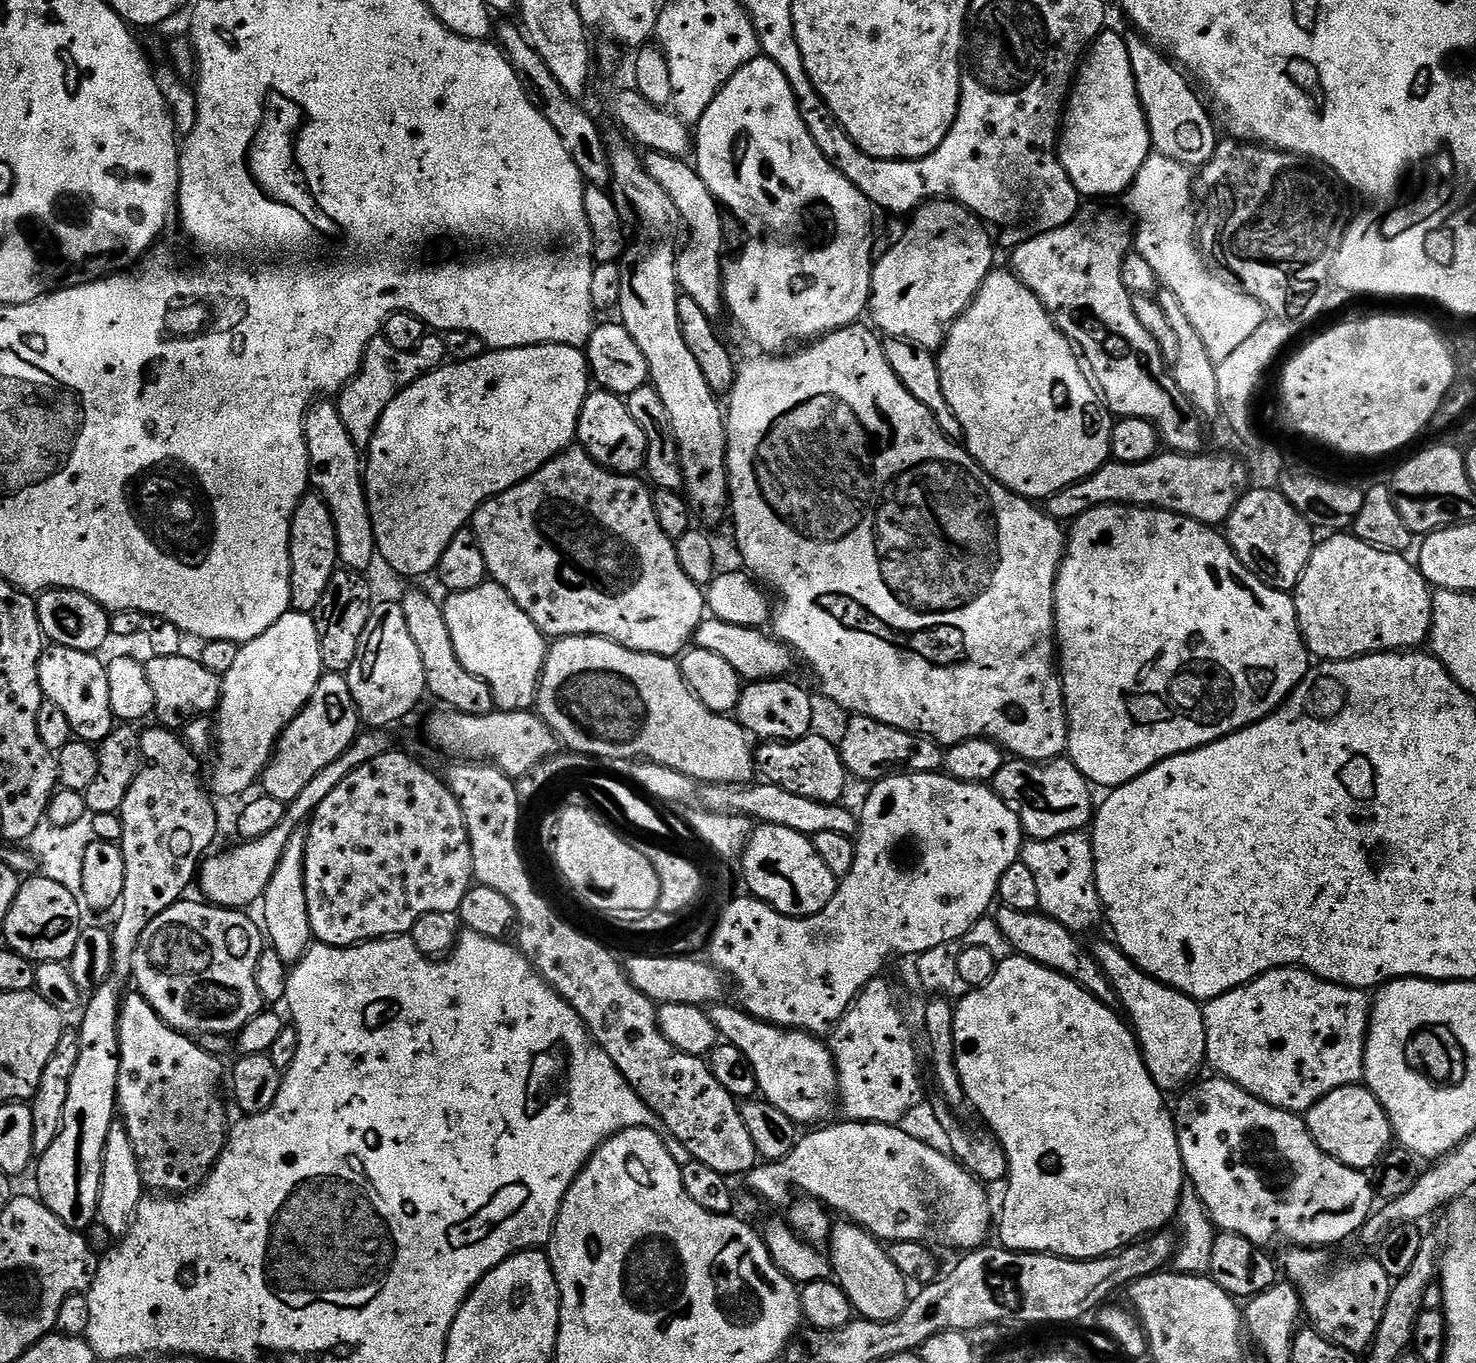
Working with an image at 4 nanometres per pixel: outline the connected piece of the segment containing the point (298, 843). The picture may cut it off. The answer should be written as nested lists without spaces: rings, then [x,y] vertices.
[[[303,831],[292,835],[292,843],[288,845],[288,851],[284,854],[284,861],[280,864],[280,869],[270,882],[270,886],[264,891],[262,901],[263,931],[270,941],[270,947],[278,954],[278,958],[282,958],[282,962],[289,966],[297,964],[314,943],[310,914],[306,906],[306,878],[304,877],[307,841],[307,835]]]

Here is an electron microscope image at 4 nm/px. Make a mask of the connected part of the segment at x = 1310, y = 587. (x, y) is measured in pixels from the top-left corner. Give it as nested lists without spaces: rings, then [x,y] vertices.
[[[1332,534],[1329,540],[1321,539],[1317,543],[1316,549],[1312,552],[1310,562],[1306,566],[1306,570],[1302,574],[1302,578],[1298,582],[1298,586],[1294,589],[1294,599],[1296,602],[1296,617],[1300,623],[1300,632],[1304,636],[1304,644],[1308,647],[1309,653],[1313,657],[1319,658],[1321,661],[1329,660],[1353,660],[1359,656],[1370,656],[1374,652],[1398,652],[1401,650],[1416,650],[1421,647],[1420,644],[1429,639],[1432,635],[1432,593],[1427,580],[1421,574],[1419,567],[1415,563],[1412,564],[1407,559],[1407,555],[1399,552],[1387,552],[1386,550],[1378,550],[1374,546],[1370,546],[1366,542],[1359,540],[1355,534]]]

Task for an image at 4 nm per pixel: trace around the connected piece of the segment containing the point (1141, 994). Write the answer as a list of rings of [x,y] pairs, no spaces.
[[[1108,940],[1094,948],[1094,955],[1112,983],[1117,1001],[1121,1005],[1124,1003],[1123,1011],[1126,1016],[1128,1011],[1127,1019],[1134,1029],[1150,1078],[1154,1078],[1161,1092],[1179,1093],[1193,1083],[1192,1075],[1200,1067],[1205,1067],[1208,1058],[1204,1009],[1197,1001],[1176,988],[1166,986],[1161,980],[1155,980],[1141,972],[1119,944]]]

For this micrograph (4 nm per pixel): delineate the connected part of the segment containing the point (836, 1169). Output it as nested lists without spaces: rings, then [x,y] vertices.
[[[836,1123],[805,1131],[808,1133],[797,1139],[794,1150],[790,1150],[785,1160],[764,1162],[753,1168],[746,1176],[749,1190],[757,1192],[766,1203],[784,1210],[794,1199],[792,1187],[801,1188],[803,1195],[813,1196],[837,1217],[865,1228],[881,1242],[923,1241],[927,1232],[940,1228],[945,1242],[952,1248],[975,1250],[989,1243],[988,1231],[994,1228],[994,1212],[992,1216],[988,1205],[989,1189],[959,1160],[947,1151],[939,1152],[932,1144],[923,1144],[918,1137],[894,1124]]]

